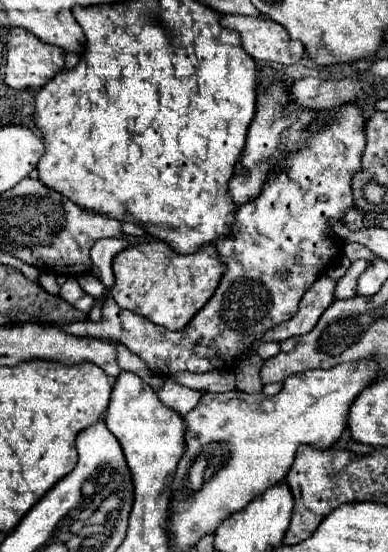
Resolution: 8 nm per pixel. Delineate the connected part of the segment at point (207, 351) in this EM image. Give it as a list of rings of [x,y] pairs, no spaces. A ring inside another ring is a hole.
[[[355,101],[343,103],[333,111],[335,115],[327,123],[319,119],[319,123],[315,121],[307,127],[307,143],[289,153],[269,173],[261,193],[235,211],[229,233],[217,237],[215,247],[227,265],[227,273],[215,295],[183,331],[169,331],[143,315],[121,309],[113,297],[105,299],[99,323],[73,321],[55,325],[75,337],[117,339],[155,373],[233,369],[239,349],[247,349],[267,329],[291,319],[305,291],[339,257],[337,239],[331,239],[325,217],[341,219],[353,205],[351,177],[361,167],[365,119]]]

